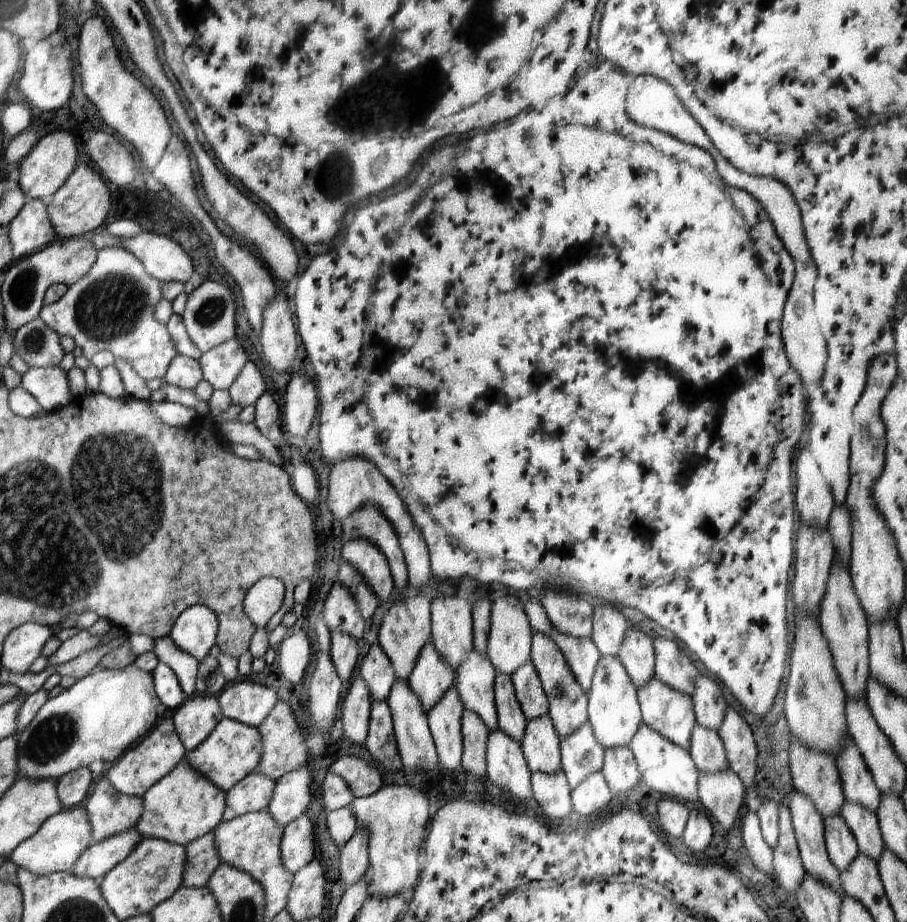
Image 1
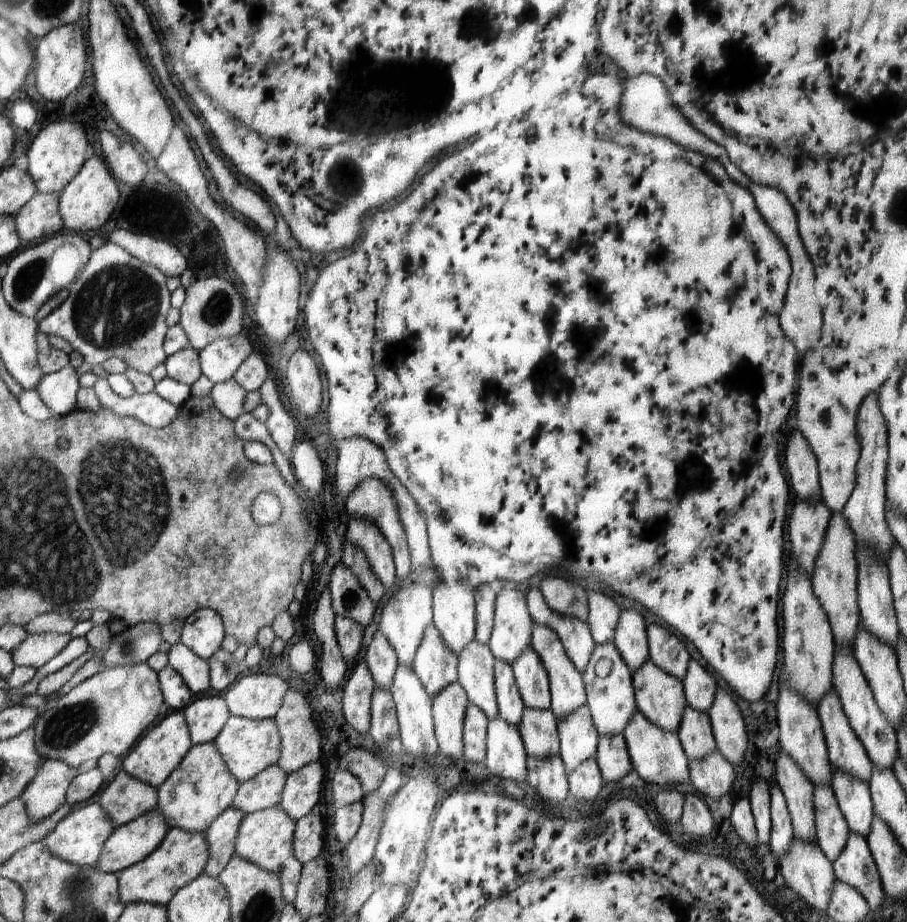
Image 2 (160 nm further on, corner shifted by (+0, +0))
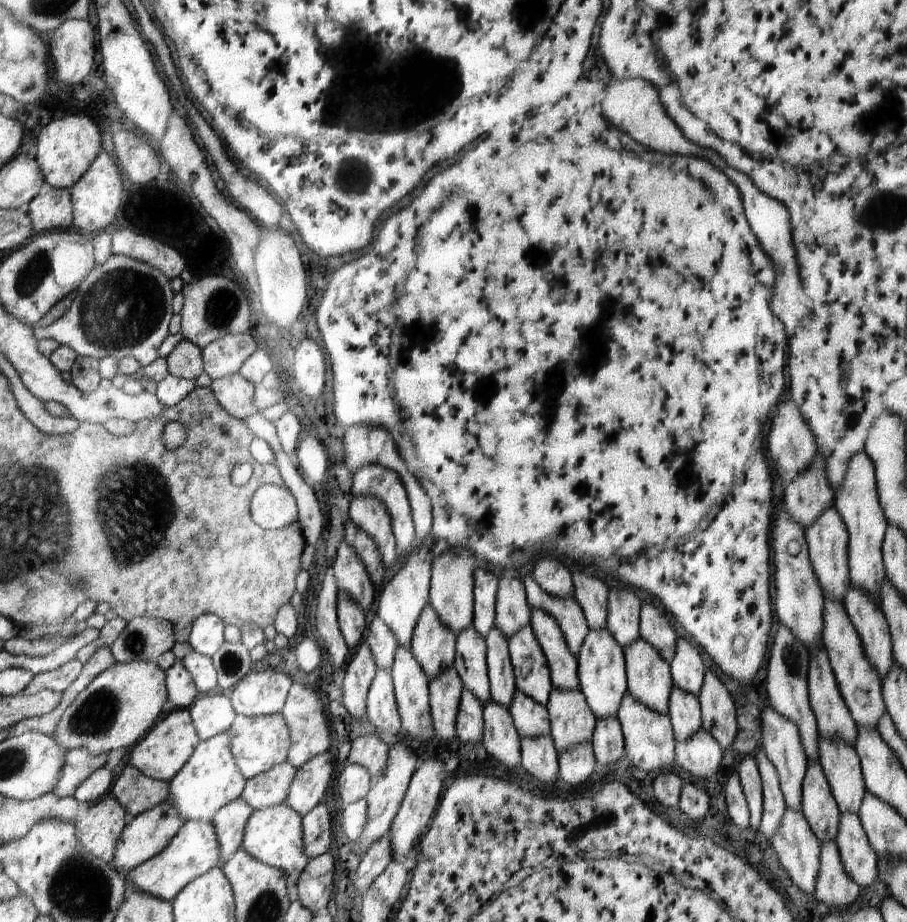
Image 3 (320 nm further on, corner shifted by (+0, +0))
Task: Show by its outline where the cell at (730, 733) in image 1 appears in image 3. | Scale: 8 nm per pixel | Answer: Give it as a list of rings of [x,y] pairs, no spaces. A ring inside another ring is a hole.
[[[710,670],[705,672],[700,692],[698,700],[702,728],[707,730],[724,750],[734,741],[738,730],[734,701],[724,684]]]

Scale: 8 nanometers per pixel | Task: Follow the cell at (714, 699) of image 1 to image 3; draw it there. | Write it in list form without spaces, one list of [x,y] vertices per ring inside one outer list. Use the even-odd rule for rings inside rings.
[[[677,637],[674,656],[669,665],[674,686],[698,697],[707,669],[696,648],[686,639]]]

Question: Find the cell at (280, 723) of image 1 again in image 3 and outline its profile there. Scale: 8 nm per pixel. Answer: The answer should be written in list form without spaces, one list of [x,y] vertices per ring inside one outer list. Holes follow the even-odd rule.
[[[294,682],[294,690],[290,690],[288,700],[285,702],[281,713],[288,723],[289,730],[292,732],[292,744],[288,752],[288,763],[300,768],[306,762],[312,761],[314,756],[328,751],[330,748],[330,730],[328,730],[328,720],[324,716],[324,706],[320,698],[312,687],[306,687]]]

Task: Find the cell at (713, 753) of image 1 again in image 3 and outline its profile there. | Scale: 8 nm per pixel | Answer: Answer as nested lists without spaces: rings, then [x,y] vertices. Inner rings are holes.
[[[674,686],[670,691],[668,718],[671,720],[676,742],[685,742],[702,729],[701,708],[697,696]]]

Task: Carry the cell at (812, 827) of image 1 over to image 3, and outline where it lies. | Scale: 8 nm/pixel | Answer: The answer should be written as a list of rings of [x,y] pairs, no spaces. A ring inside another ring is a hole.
[[[768,701],[760,711],[760,716],[761,747],[777,770],[780,788],[787,806],[798,811],[801,808],[802,783],[809,760],[803,751],[798,727],[791,720],[780,715]]]

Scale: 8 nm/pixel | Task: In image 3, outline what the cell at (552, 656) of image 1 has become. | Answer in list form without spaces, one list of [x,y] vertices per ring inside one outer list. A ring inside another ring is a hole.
[[[532,608],[529,625],[546,657],[553,688],[558,691],[578,689],[577,656],[568,648],[554,617],[542,609]]]

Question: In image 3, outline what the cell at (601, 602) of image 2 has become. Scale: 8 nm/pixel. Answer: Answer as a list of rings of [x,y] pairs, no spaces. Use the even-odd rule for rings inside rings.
[[[580,571],[571,573],[573,580],[573,597],[582,607],[587,625],[590,629],[606,629],[607,596],[609,588],[606,583],[592,575]]]

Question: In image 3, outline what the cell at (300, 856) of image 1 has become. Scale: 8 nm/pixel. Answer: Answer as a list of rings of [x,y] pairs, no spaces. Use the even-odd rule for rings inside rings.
[[[318,803],[304,818],[305,853],[309,858],[328,853],[332,844],[332,825],[330,810],[326,803]]]

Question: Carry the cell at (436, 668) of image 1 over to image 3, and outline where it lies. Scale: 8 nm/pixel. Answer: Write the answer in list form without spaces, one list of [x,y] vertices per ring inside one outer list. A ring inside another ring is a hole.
[[[428,603],[418,619],[409,649],[429,682],[453,664],[457,636],[442,624],[434,607]]]

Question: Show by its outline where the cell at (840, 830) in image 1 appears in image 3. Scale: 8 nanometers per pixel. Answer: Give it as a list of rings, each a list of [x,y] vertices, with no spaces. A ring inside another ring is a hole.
[[[818,759],[808,760],[802,783],[800,810],[821,843],[835,842],[841,810],[832,796],[830,785]]]

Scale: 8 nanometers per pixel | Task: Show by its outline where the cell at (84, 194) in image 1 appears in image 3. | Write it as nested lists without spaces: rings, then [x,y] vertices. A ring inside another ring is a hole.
[[[102,151],[98,158],[92,162],[90,168],[84,173],[84,176],[76,182],[70,189],[73,197],[74,214],[76,218],[73,220],[74,226],[83,233],[98,232],[104,230],[106,226],[110,226],[116,218],[116,210],[122,198],[122,178],[118,174],[116,164],[112,162],[110,154]]]

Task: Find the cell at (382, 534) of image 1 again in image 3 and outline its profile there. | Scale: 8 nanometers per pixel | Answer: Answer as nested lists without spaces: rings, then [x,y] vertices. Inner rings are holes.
[[[378,463],[361,466],[353,473],[352,492],[354,496],[370,495],[371,497],[380,497],[391,516],[397,554],[405,556],[415,550],[416,531],[413,525],[409,498],[401,478],[392,469],[387,469]]]

